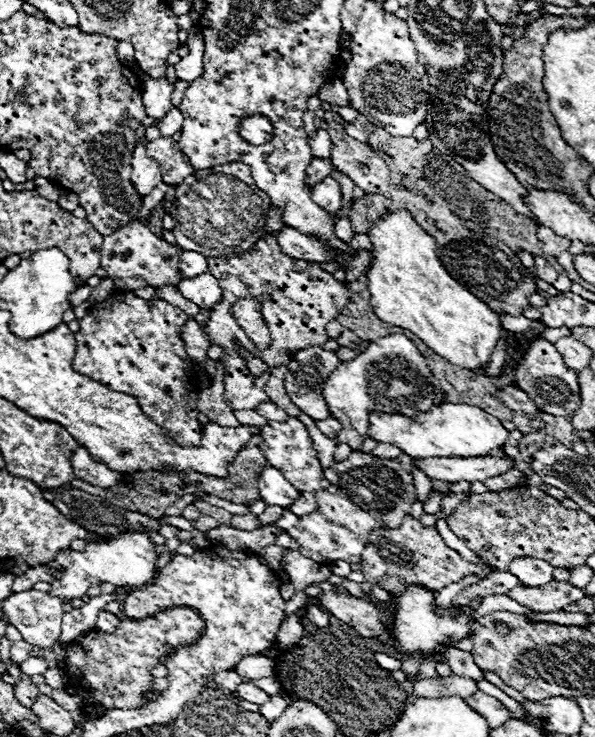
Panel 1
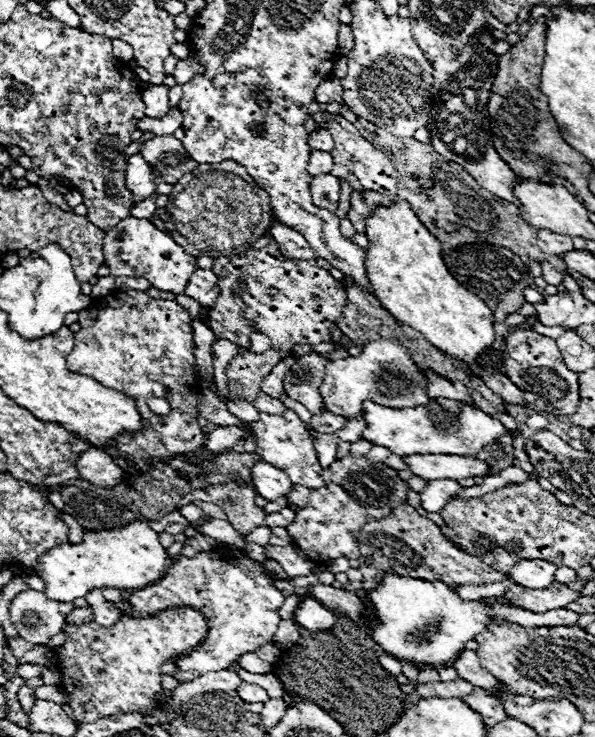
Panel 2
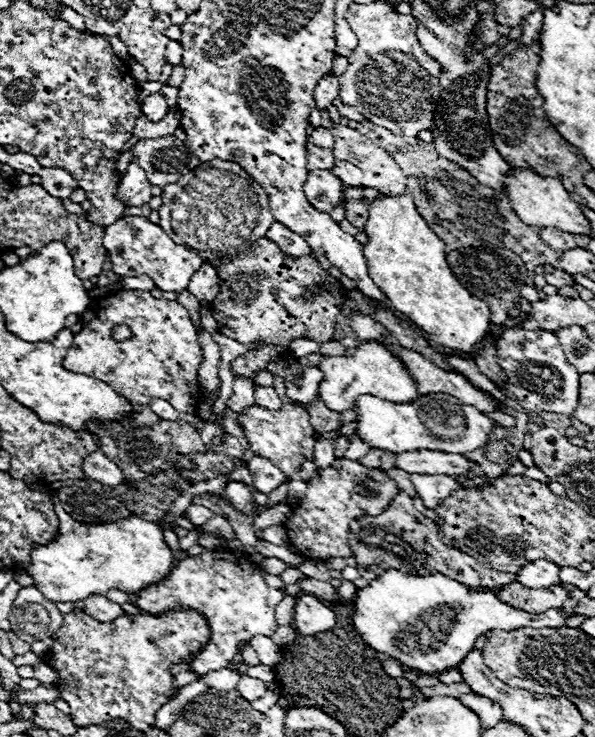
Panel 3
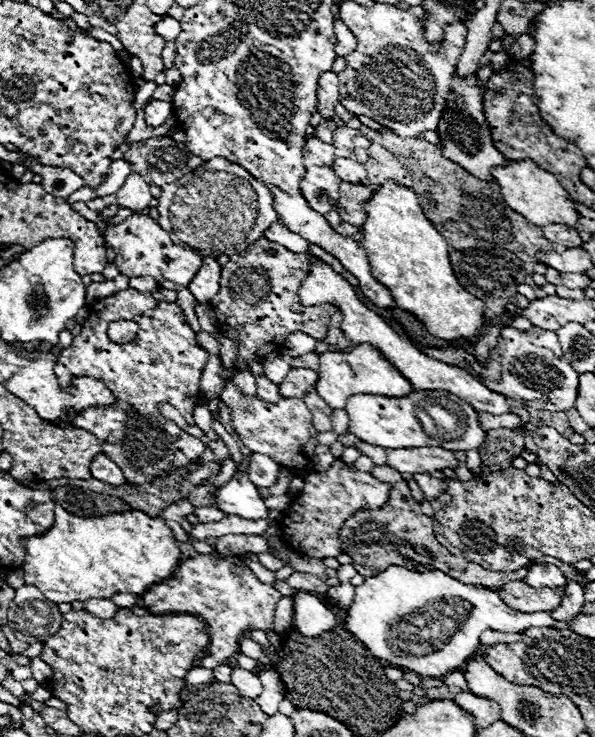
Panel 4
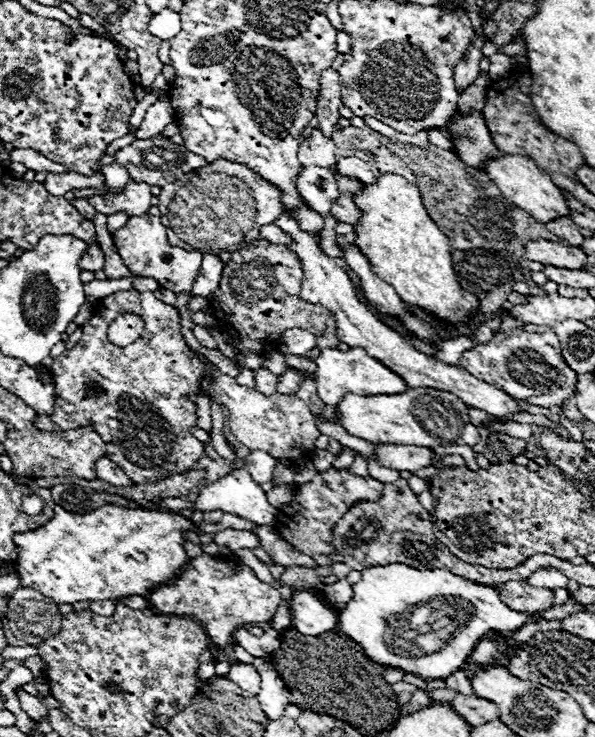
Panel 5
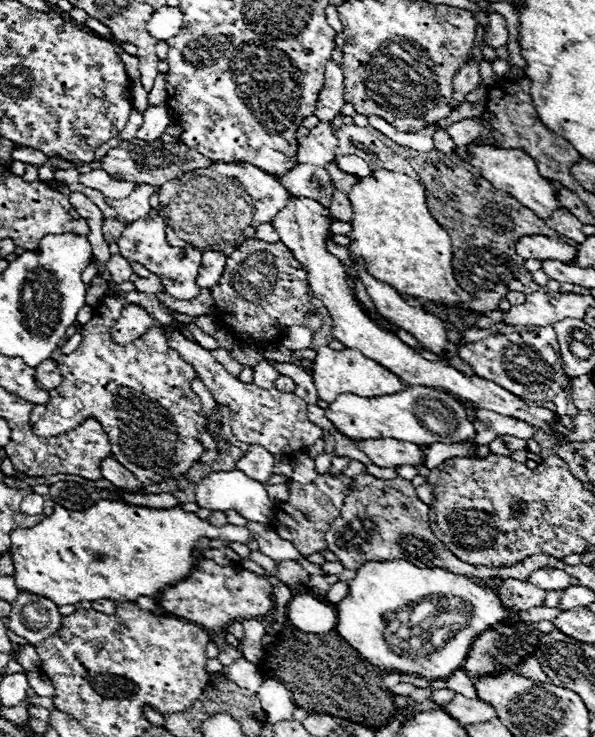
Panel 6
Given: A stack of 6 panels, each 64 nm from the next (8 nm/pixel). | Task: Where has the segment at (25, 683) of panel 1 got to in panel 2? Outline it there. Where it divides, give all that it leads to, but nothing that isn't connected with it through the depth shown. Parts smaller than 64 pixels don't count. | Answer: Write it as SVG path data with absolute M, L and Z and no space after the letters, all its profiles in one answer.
M24 684L24 686L18 690L18 700L20 700L22 710L24 710L24 712L30 712L30 708L32 708L32 704L34 704L34 688L30 688L30 686Z

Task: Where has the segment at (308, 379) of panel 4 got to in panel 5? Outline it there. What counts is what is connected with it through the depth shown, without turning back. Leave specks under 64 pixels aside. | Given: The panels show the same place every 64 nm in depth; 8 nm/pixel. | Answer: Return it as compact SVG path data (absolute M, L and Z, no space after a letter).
M290 368L284 376L278 378L278 392L280 392L280 394L288 394L288 396L296 394L298 388L300 388L300 382L302 382L304 378L312 378L312 374L304 372L304 370L294 370L294 368Z

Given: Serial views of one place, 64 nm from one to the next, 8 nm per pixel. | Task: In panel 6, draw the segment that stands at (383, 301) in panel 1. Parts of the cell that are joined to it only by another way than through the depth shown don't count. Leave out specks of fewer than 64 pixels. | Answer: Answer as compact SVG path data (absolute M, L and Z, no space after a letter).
M376 170L372 172L370 178L360 178L358 184L350 192L352 208L354 208L354 220L352 220L352 242L348 244L350 256L364 260L368 272L382 280L388 282L392 288L396 288L398 294L408 294L412 298L424 298L434 304L444 304L444 306L458 306L464 308L464 302L470 302L472 296L458 286L454 280L454 270L452 270L452 244L450 236L440 224L430 216L426 208L426 194L424 186L416 180L412 180L406 174L398 172L388 172L388 170Z

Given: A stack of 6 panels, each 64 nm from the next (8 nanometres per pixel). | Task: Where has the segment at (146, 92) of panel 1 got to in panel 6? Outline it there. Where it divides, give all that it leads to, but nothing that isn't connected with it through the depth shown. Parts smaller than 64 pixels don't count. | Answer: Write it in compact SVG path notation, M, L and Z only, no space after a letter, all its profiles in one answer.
M166 104L148 106L144 112L144 122L142 122L140 130L136 132L136 138L146 140L146 142L158 140L170 124L172 124L172 112Z

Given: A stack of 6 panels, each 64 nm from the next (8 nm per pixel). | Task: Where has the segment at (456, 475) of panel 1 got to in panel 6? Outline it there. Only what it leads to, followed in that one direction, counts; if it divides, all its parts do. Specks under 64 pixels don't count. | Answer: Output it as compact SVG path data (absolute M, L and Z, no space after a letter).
M390 438L360 440L358 448L376 466L382 466L382 468L398 468L402 464L418 468L426 460L424 452L416 444L412 444L412 442L398 442L398 440L390 440Z

